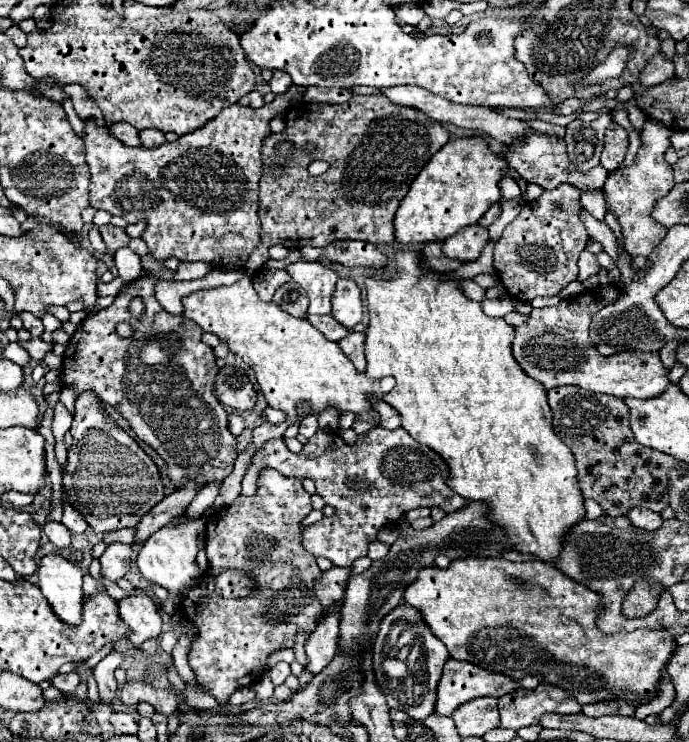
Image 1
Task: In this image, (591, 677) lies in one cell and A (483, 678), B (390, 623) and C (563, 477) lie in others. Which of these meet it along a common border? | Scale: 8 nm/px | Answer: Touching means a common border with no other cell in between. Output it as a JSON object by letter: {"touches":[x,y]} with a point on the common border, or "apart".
{"A":{"touches":[483,668]},"B":{"touches":[428,627]},"C":{"touches":[543,561]}}

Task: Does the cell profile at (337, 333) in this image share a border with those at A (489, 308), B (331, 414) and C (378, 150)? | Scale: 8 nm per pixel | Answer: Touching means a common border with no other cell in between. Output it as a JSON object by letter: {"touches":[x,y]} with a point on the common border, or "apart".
{"A":"apart","B":"apart","C":"apart"}

